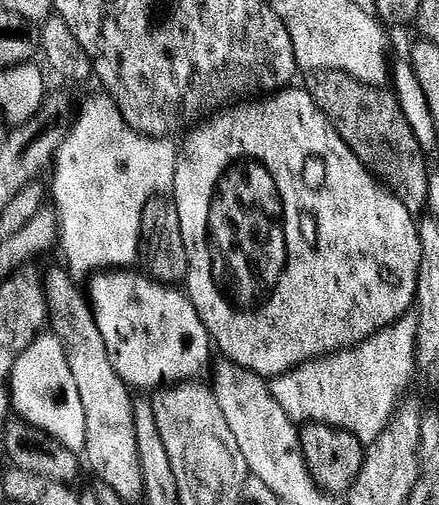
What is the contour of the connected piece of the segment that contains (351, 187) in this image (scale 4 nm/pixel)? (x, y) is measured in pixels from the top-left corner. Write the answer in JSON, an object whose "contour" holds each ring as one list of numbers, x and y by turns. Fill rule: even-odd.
{"contour":[[291,87,265,99,227,107,203,120,189,134,191,137,181,142,172,190,176,211,180,211,180,231,184,235,184,247,188,251,190,264,184,282,185,292,217,348,218,345,222,348,221,356,263,379,283,377,306,361,317,361,319,357,329,357,331,353,364,343,372,335,407,316,415,308,418,296,418,272,422,256,415,214,410,213,408,207,404,207,404,203,400,203,400,199,396,199,360,163,360,159,356,159,354,152,346,146,344,139,340,139,332,123,322,114,314,102,314,96,305,88,298,88]]}

